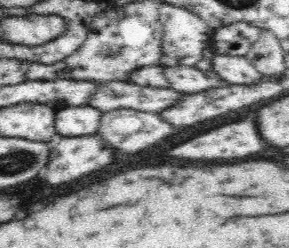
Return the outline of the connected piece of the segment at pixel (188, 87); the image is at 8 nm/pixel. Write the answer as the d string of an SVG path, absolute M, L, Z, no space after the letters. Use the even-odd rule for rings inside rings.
M175 65L163 67L163 72L171 88L187 94L203 92L219 84L219 77L213 70L206 73L194 66Z

